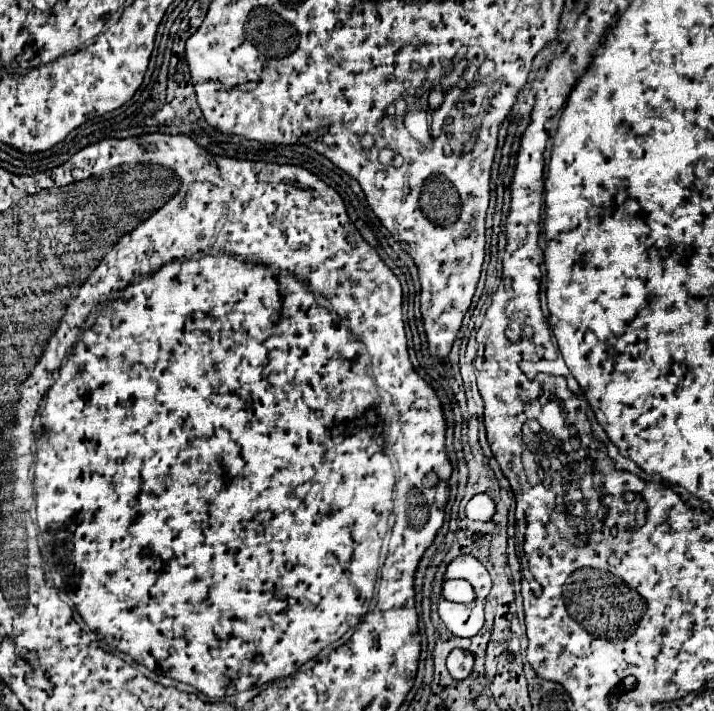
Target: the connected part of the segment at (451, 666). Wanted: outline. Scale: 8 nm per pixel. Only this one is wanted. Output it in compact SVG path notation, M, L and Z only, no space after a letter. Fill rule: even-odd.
M453 649L447 657L447 669L453 679L463 681L465 677L469 677L469 673L473 669L473 655L463 649Z

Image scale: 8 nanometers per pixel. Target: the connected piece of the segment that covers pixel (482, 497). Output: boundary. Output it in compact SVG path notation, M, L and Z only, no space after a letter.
M485 493L473 495L465 507L466 517L473 521L489 521L493 517L493 513L495 513L495 503Z

